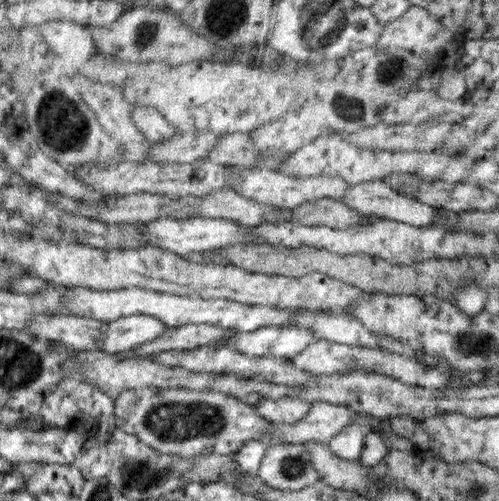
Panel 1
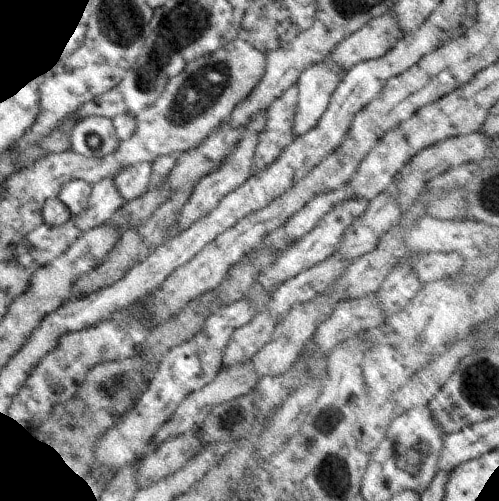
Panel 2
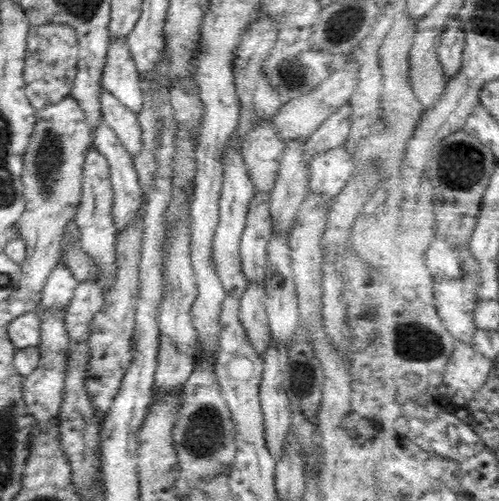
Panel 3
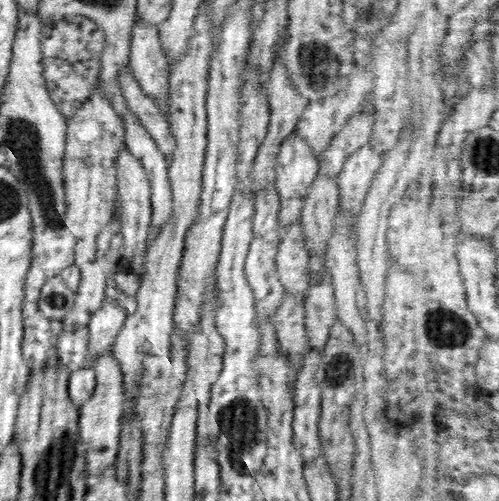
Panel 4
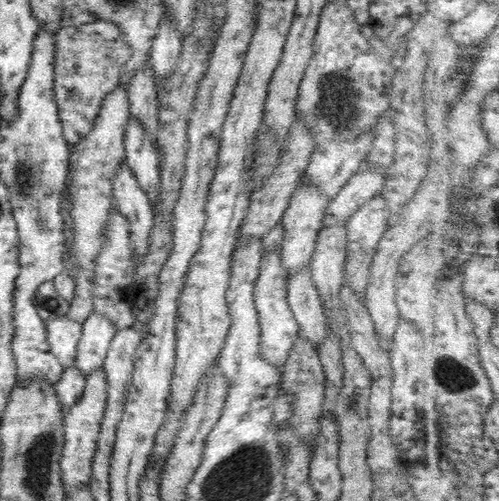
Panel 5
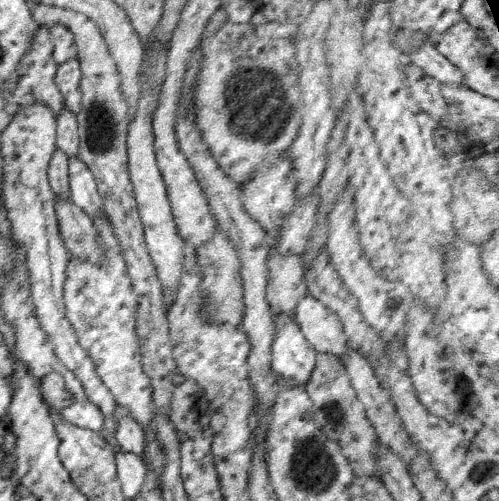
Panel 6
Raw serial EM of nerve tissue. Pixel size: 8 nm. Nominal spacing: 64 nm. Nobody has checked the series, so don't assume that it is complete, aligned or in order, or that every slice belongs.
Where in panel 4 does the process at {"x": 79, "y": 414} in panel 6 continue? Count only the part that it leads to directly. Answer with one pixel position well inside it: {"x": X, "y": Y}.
{"x": 72, "y": 346}

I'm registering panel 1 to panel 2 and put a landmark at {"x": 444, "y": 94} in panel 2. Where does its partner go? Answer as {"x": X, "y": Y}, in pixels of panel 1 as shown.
{"x": 28, "y": 232}

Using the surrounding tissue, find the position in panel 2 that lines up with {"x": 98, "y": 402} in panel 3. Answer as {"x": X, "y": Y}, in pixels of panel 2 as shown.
{"x": 67, "y": 292}

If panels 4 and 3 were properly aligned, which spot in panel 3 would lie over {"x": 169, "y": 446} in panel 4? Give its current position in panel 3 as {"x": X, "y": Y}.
{"x": 113, "y": 430}

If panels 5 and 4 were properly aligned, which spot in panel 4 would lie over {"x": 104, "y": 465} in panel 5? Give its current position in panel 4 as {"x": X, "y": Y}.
{"x": 125, "y": 454}

